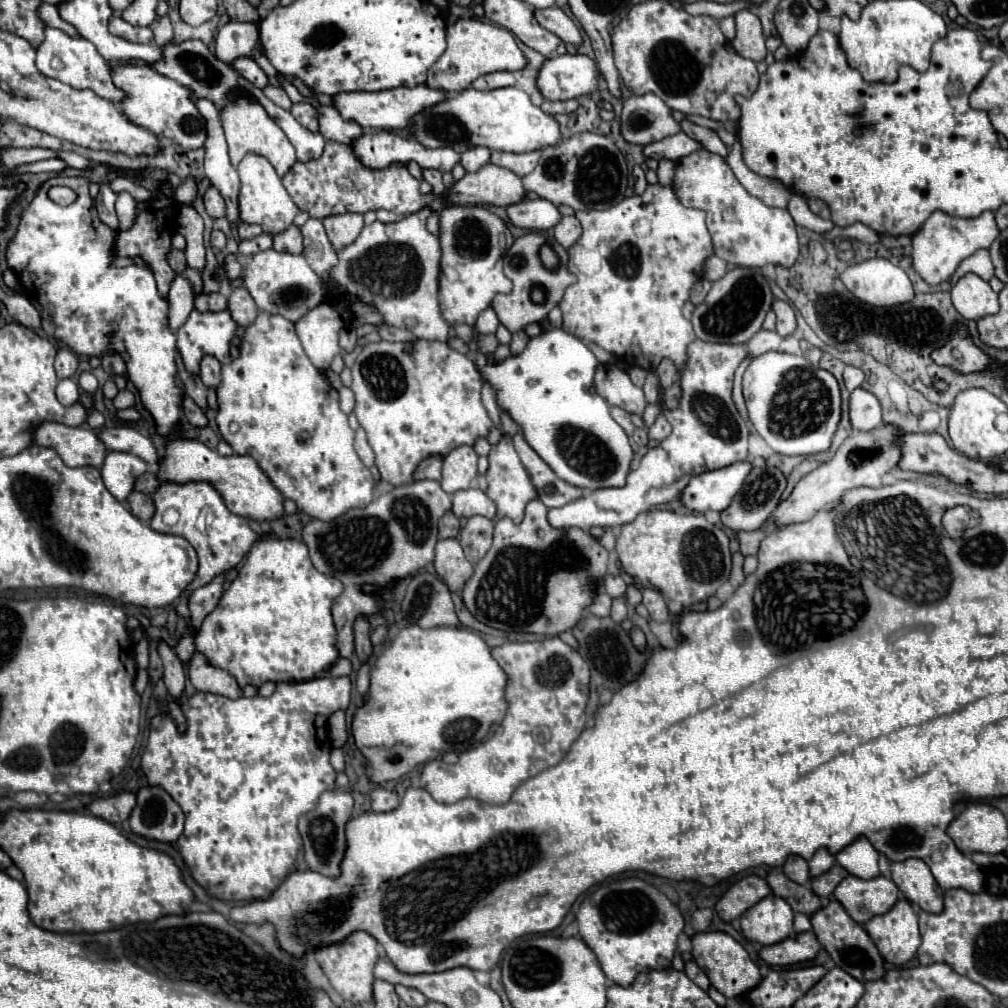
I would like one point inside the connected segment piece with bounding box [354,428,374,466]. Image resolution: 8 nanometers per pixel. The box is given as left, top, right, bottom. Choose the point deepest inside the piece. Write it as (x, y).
(363, 448)

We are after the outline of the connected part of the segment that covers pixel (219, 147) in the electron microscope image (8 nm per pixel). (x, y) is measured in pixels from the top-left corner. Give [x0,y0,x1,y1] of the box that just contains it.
[196,98,240,222]

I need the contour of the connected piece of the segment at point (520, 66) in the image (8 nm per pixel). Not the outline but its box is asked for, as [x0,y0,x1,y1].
[426,19,528,94]

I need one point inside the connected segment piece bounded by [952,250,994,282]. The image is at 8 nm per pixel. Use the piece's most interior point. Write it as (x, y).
(979, 263)

